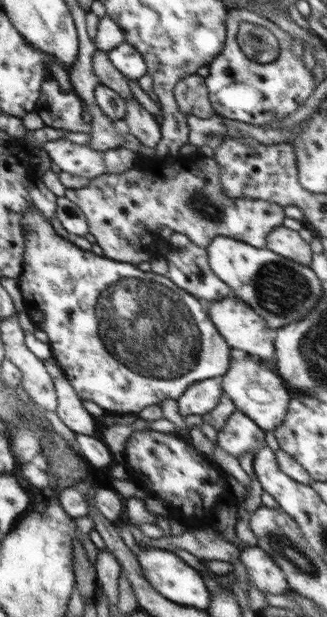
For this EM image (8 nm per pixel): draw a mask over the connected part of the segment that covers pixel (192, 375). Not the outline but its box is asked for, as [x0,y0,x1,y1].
[18,204,232,414]

